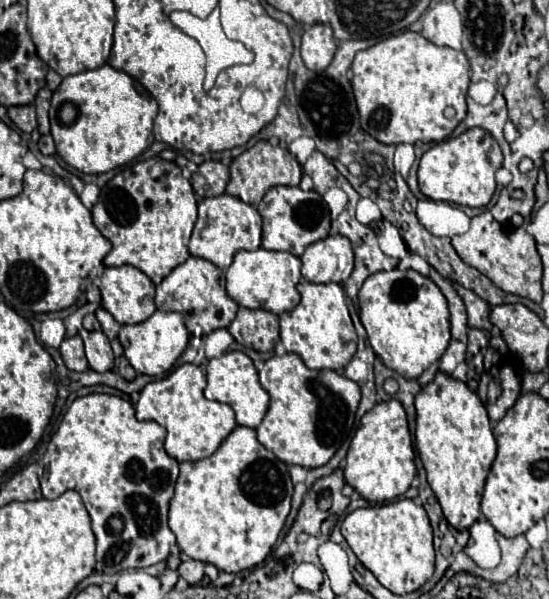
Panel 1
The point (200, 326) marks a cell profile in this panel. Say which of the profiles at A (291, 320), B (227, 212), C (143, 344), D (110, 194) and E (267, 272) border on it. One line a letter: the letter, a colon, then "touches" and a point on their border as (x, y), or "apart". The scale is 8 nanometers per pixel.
A: apart
B: touches (210, 262)
C: touches (181, 314)
D: touches (173, 268)
E: touches (227, 291)

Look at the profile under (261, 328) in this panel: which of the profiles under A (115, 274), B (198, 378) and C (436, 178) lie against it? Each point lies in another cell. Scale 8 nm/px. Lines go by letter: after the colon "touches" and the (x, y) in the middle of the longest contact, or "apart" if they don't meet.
A: apart
B: apart
C: apart

